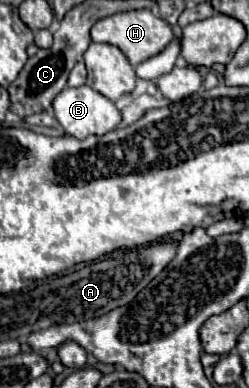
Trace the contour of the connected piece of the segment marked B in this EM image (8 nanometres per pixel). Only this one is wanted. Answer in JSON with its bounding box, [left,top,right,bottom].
[53,85,121,139]

